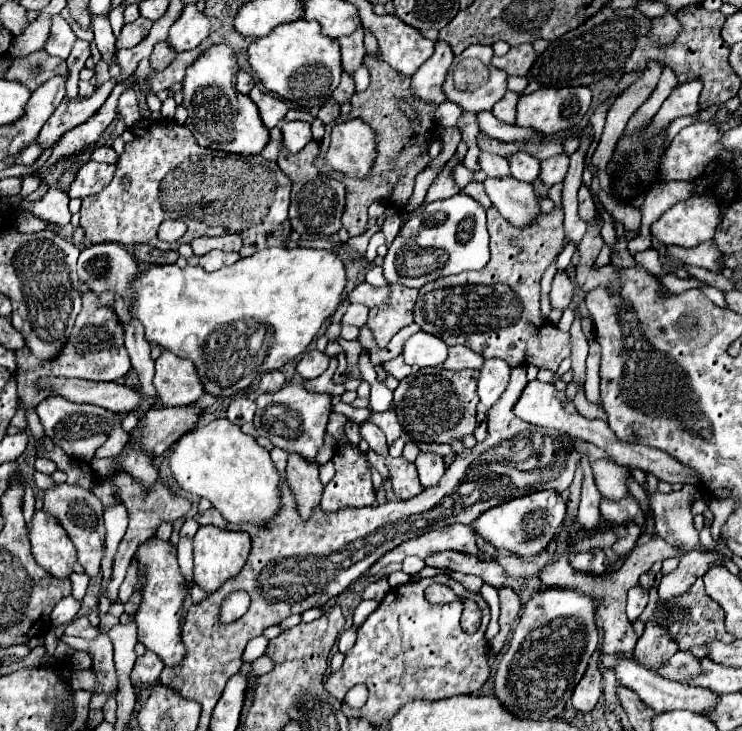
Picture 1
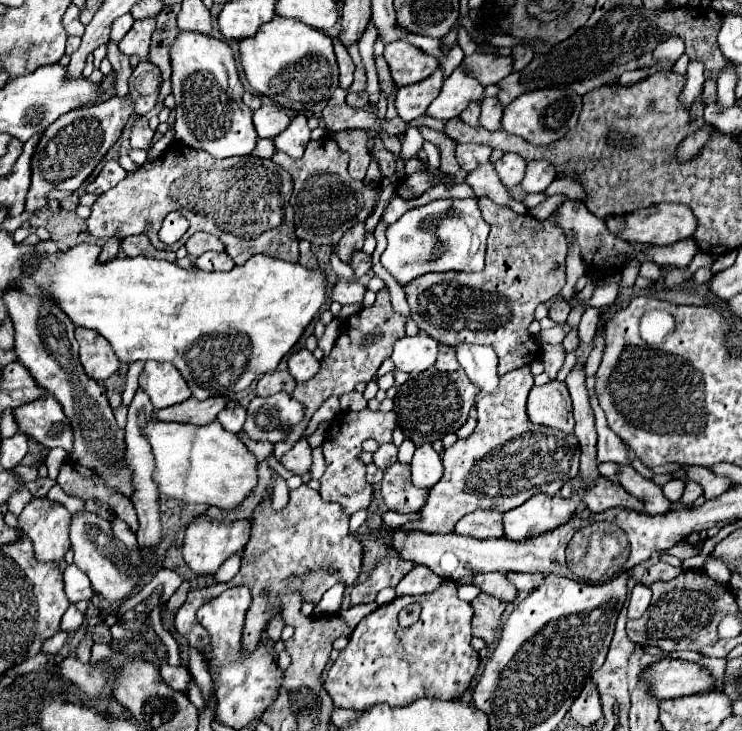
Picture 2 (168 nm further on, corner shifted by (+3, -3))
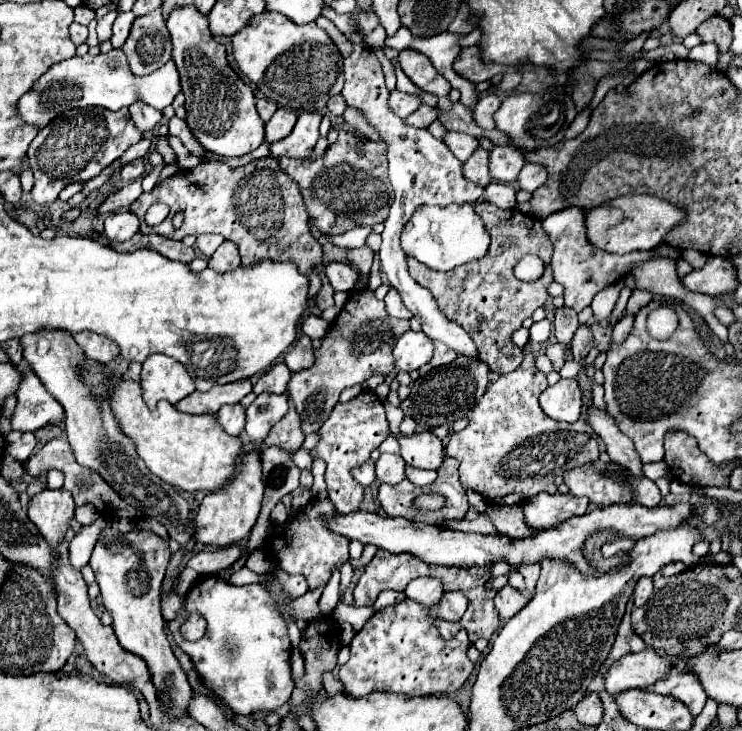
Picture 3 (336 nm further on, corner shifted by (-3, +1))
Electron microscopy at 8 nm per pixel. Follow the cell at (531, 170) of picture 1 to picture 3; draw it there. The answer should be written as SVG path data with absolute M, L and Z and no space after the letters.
M493 145L489 151L489 173L499 183L513 183L523 165L525 159L513 145Z

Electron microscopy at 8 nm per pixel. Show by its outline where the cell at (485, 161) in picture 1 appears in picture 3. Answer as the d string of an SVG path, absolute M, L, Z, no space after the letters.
M447 131L443 143L453 151L453 155L459 161L467 161L471 157L471 153L479 147L479 143L477 143L475 137L465 135L465 133L453 133L453 131Z

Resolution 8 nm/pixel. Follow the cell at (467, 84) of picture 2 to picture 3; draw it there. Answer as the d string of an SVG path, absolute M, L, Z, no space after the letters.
M421 105L415 113L411 113L407 119L405 119L405 125L411 125L411 127L427 127L431 121L437 119L437 109L429 107L429 105Z

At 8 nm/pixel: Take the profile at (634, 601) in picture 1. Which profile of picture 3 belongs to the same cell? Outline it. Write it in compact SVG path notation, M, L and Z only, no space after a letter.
M641 577L641 581L637 581L635 593L633 593L635 607L645 605L645 601L651 597L651 593L653 593L653 581L651 581L651 577Z

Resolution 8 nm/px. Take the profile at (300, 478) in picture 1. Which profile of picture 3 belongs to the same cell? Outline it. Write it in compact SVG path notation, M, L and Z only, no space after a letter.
M289 399L289 413L281 421L277 421L277 425L273 425L269 437L265 439L265 445L279 445L281 449L295 453L301 447L303 437L305 435L301 433L297 411L293 409L293 401Z

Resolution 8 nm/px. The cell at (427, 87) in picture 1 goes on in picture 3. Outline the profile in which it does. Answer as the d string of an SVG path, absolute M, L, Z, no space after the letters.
M391 91L389 95L389 109L393 109L393 113L397 113L401 119L409 117L413 111L417 111L421 105L419 97L415 95L407 95L407 93L401 93L401 91Z

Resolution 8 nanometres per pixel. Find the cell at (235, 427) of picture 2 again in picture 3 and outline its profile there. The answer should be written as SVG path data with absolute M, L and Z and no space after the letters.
M223 405L217 413L217 423L225 429L229 435L239 435L245 427L245 407L243 405Z

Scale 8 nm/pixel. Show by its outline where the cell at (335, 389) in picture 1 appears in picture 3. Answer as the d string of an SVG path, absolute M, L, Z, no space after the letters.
M275 363L267 373L263 373L259 377L259 381L253 385L253 393L259 395L263 391L269 393L285 393L287 391L287 383L291 379L291 371L285 363Z

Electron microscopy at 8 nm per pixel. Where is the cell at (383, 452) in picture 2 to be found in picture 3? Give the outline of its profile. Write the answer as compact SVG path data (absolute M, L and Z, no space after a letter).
M381 453L377 459L377 481L397 485L405 479L405 461L401 455Z

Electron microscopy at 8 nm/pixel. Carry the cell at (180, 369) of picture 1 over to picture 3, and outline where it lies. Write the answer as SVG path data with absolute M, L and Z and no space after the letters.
M151 355L143 363L141 387L149 409L155 409L161 399L175 405L195 391L195 385L185 367L165 355Z

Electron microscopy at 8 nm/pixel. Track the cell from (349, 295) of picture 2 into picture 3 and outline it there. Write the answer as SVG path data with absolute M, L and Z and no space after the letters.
M333 261L327 265L327 277L335 291L347 291L347 293L353 291L359 281L357 271L349 263L341 263L341 261Z

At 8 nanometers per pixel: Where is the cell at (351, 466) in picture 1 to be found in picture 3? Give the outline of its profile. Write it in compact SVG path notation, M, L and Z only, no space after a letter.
M363 391L355 399L347 403L339 403L333 409L331 417L323 423L319 431L319 443L309 453L313 459L323 459L327 465L325 469L327 491L337 513L345 515L359 509L359 503L363 501L363 485L359 485L353 479L351 469L363 465L369 459L371 451L383 443L387 433L389 433L389 423L385 419L385 409L381 399L373 391Z

